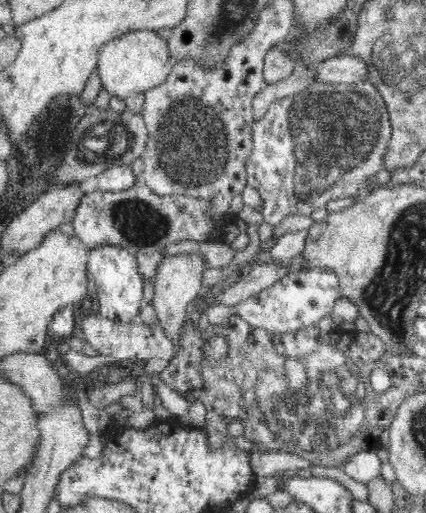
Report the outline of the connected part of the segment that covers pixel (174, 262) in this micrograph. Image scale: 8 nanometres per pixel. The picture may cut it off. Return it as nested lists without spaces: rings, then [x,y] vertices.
[[[202,252],[174,253],[174,255],[164,254],[164,260],[156,266],[156,274],[152,282],[154,287],[154,298],[151,304],[157,314],[159,326],[166,330],[166,335],[176,339],[179,335],[178,329],[184,325],[187,318],[185,306],[189,300],[196,297],[196,294],[203,292],[202,276],[210,269],[206,258]]]

